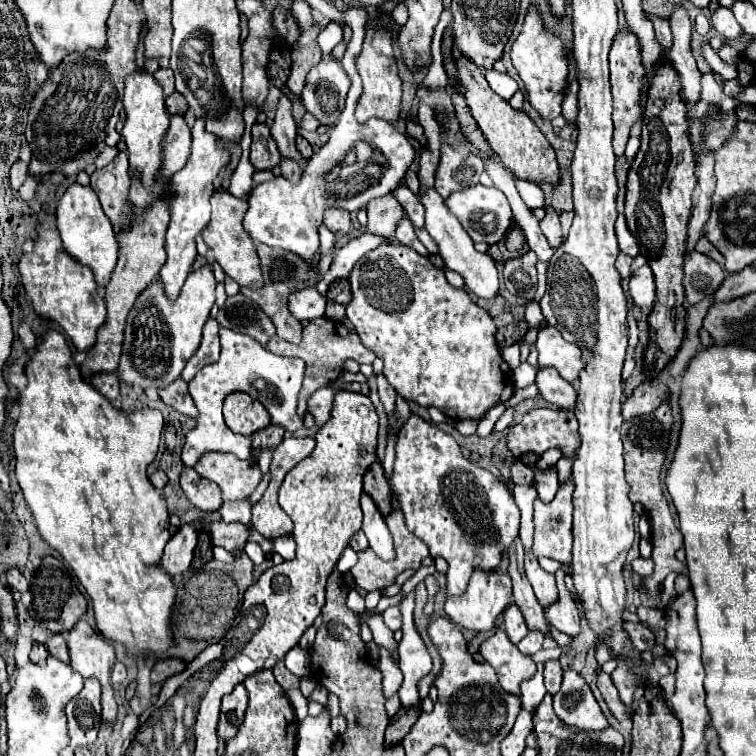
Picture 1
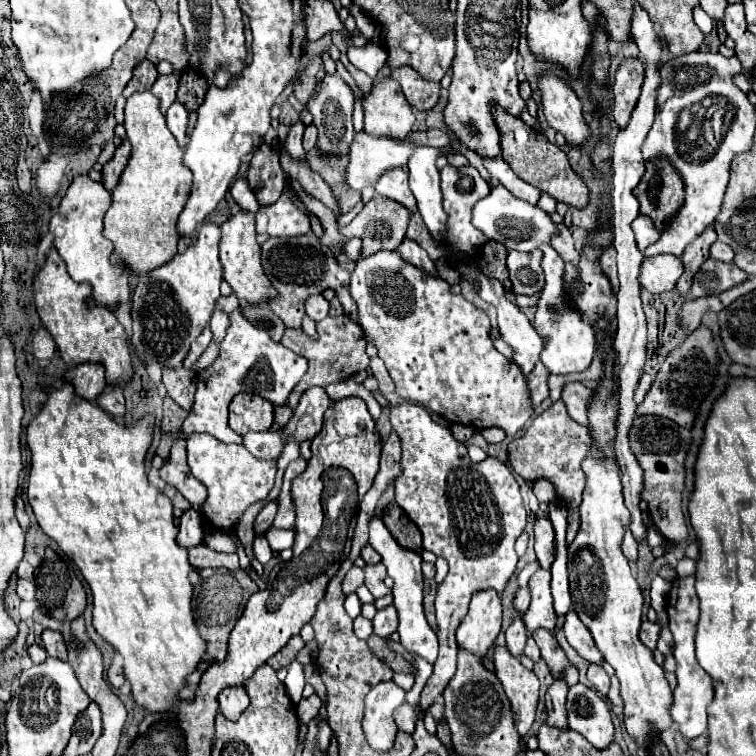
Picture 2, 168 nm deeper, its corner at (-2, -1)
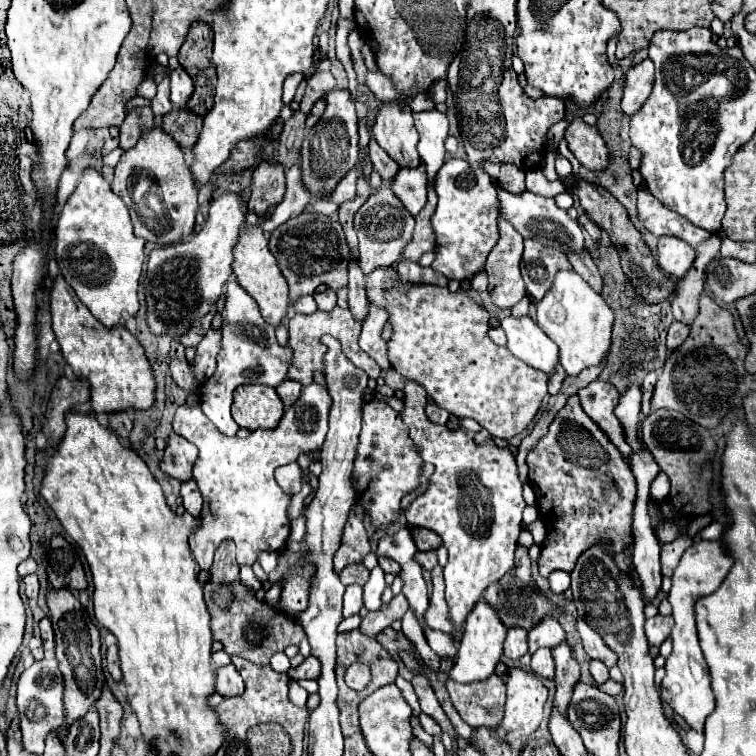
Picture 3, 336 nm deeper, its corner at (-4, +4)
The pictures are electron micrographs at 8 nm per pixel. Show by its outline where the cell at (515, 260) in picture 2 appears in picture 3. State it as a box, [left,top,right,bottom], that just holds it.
[521,238,573,302]

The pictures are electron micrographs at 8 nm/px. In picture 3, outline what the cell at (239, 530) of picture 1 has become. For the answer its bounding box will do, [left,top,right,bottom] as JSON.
[275,462,303,494]

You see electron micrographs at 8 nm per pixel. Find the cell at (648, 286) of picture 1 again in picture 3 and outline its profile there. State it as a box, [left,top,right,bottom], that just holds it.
[657,236,695,278]

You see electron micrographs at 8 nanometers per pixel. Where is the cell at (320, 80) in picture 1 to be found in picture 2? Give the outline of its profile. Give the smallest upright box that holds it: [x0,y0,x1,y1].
[307,75,353,155]

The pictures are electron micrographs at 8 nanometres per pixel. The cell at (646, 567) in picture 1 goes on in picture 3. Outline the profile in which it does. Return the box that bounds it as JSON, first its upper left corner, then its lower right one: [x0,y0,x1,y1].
[527,396,637,576]

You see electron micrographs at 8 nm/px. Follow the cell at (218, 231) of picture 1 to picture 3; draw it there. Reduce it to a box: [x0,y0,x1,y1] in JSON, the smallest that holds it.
[233,226,289,328]

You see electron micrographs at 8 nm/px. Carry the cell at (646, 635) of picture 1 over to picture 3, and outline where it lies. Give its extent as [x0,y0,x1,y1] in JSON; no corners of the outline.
[645,616,673,646]

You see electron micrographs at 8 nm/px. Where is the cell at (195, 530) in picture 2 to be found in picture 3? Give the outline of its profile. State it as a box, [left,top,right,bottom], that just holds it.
[181,478,201,516]

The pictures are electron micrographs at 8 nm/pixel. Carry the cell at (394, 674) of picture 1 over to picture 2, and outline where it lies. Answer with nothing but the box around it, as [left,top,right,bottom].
[363,681,405,751]

